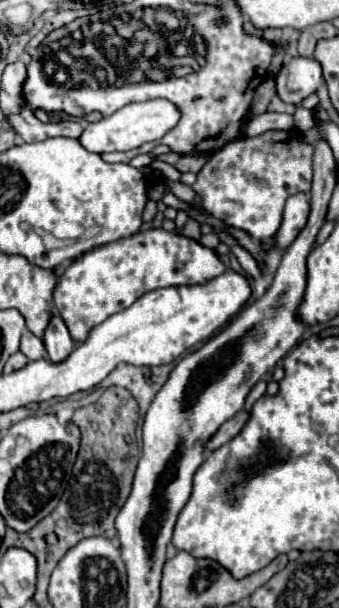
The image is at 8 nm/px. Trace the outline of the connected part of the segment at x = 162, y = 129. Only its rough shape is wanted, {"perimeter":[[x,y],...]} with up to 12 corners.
{"perimeter":[[169,100],[129,104],[89,124],[95,154],[163,138],[179,120]]}

